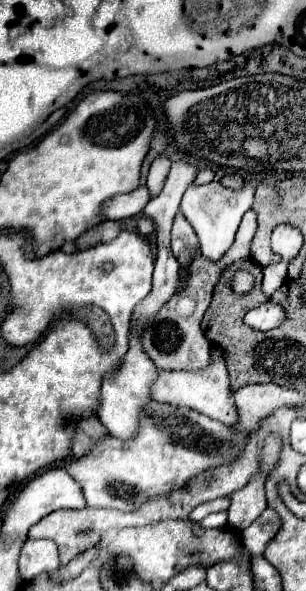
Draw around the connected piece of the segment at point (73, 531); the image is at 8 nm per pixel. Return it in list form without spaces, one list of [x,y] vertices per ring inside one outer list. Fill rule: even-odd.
[[[66,509],[54,511],[36,523],[28,533],[32,539],[52,539],[60,551],[60,565],[68,565],[72,555],[80,549],[80,527],[94,527],[100,531],[102,527],[118,527],[118,513],[104,509]],[[102,523],[102,525],[100,525]]]

